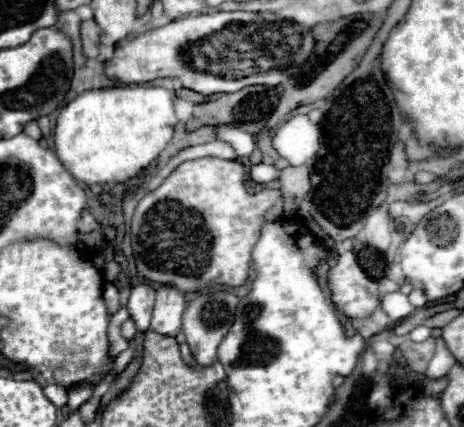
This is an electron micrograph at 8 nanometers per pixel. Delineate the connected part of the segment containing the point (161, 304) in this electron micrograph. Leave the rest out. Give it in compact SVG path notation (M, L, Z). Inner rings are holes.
M160 284L150 328L158 334L176 336L180 326L182 326L180 318L182 318L184 308L186 308L184 292L172 284Z

